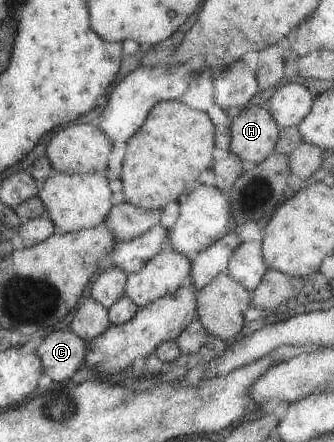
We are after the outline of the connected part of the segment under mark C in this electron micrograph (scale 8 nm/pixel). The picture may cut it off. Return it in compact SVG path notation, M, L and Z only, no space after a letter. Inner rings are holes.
M50 330L50 333L38 344L34 354L40 360L43 374L51 378L53 385L64 384L82 365L84 354L86 354L86 343L72 331Z

